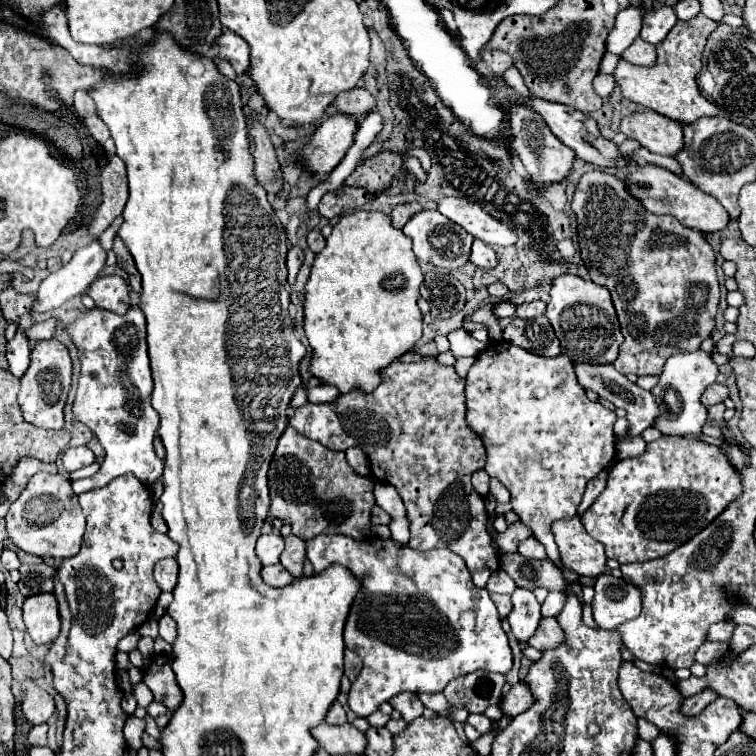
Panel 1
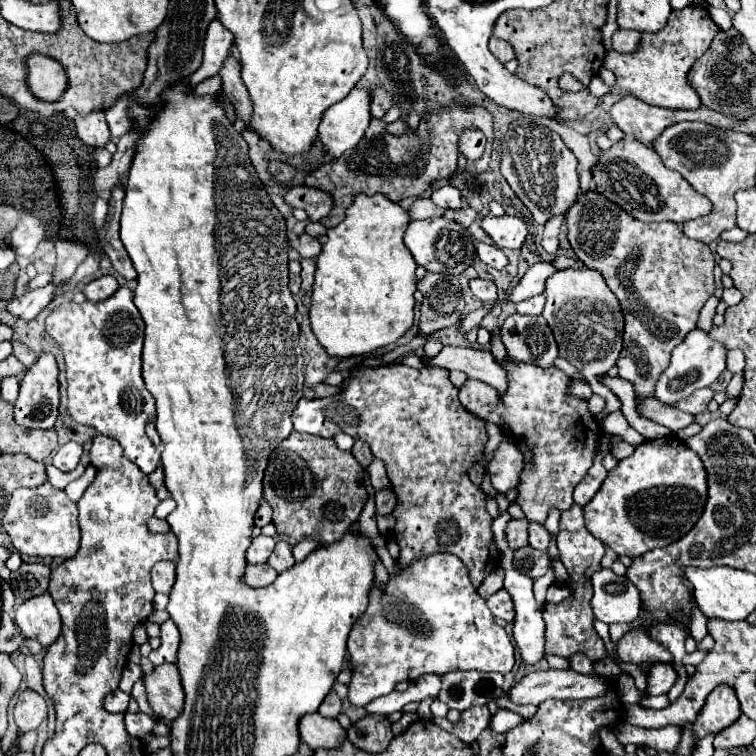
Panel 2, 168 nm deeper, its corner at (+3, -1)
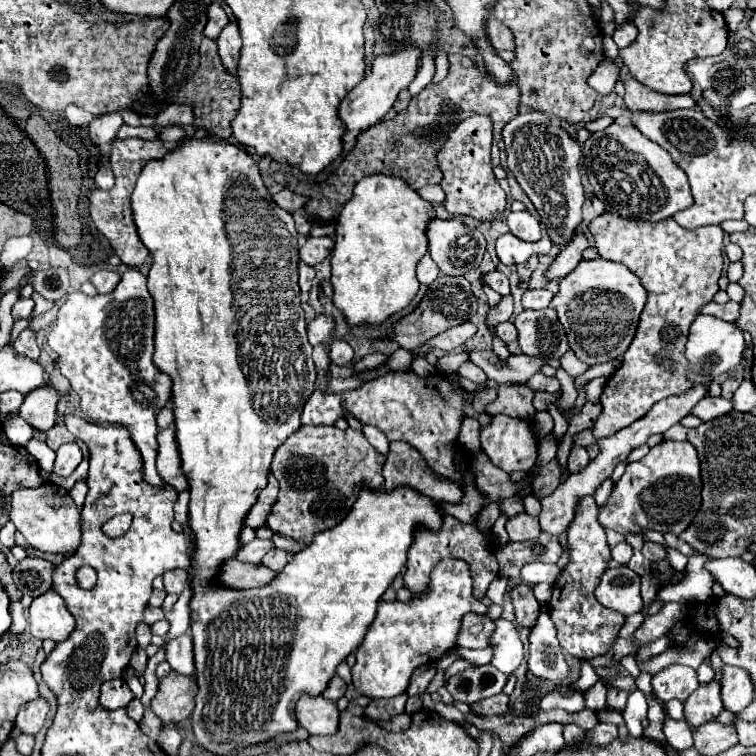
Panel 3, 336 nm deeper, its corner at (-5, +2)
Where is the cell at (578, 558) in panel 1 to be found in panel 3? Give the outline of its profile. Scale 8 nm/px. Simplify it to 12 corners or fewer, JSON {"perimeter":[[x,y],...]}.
{"perimeter":[[593,496],[567,528],[549,616],[579,660],[607,654],[625,618],[595,588],[611,550]]}

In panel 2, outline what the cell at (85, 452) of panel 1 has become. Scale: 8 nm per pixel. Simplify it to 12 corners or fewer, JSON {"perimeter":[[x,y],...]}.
{"perimeter":[[75,441],[65,443],[53,457],[61,471],[73,471],[83,455]]}

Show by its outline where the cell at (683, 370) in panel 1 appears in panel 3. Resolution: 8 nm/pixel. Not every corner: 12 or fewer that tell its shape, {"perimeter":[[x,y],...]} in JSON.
{"perimeter":[[697,314],[685,356],[693,384],[737,366],[745,348],[733,322]]}

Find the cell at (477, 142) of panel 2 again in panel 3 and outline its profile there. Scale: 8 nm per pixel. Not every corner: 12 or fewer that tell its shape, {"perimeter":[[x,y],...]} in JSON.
{"perimeter":[[491,118],[459,122],[437,152],[445,208],[495,220],[507,206]]}

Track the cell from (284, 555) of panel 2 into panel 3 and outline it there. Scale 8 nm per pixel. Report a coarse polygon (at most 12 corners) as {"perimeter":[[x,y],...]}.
{"perimeter":[[279,548],[269,550],[261,564],[273,572],[281,572],[287,556]]}

